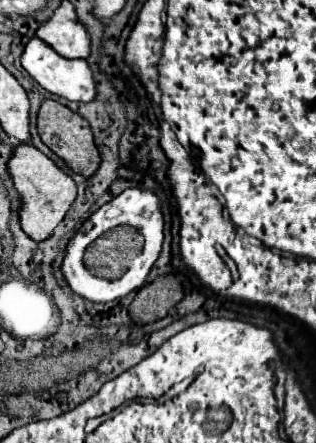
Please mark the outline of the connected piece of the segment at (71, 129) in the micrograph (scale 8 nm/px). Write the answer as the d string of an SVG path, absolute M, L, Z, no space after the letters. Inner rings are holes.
M43 100L39 114L37 114L37 132L43 140L45 146L49 146L59 158L63 158L63 162L77 174L89 178L97 166L99 166L99 152L95 148L93 142L93 134L89 124L73 110L69 110L67 106L55 102L55 100Z

